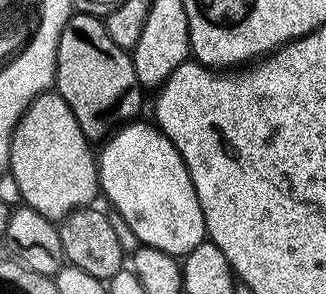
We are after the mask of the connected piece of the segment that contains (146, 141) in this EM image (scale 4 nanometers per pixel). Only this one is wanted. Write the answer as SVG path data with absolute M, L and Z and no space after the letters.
M133 120L121 125L99 147L100 188L103 197L108 197L109 204L120 213L119 221L121 223L124 221L132 229L137 243L150 248L162 248L162 252L167 254L183 256L191 252L199 242L205 241L202 208L196 205L194 184L188 180L188 170L182 165L179 152L174 150L172 143L160 133L159 126L151 121L148 121L149 123L140 121Z

